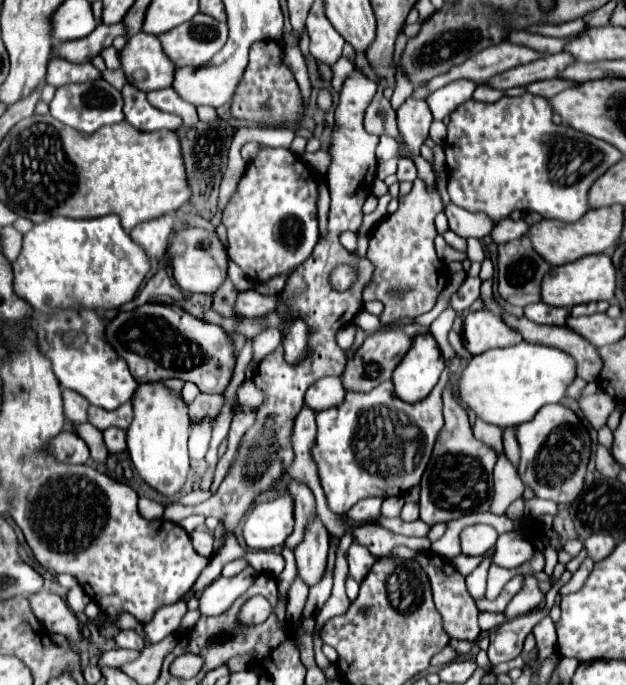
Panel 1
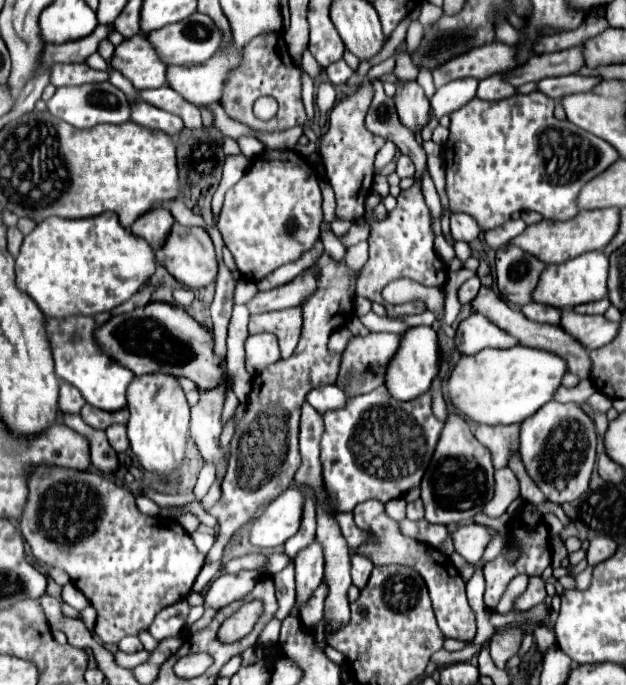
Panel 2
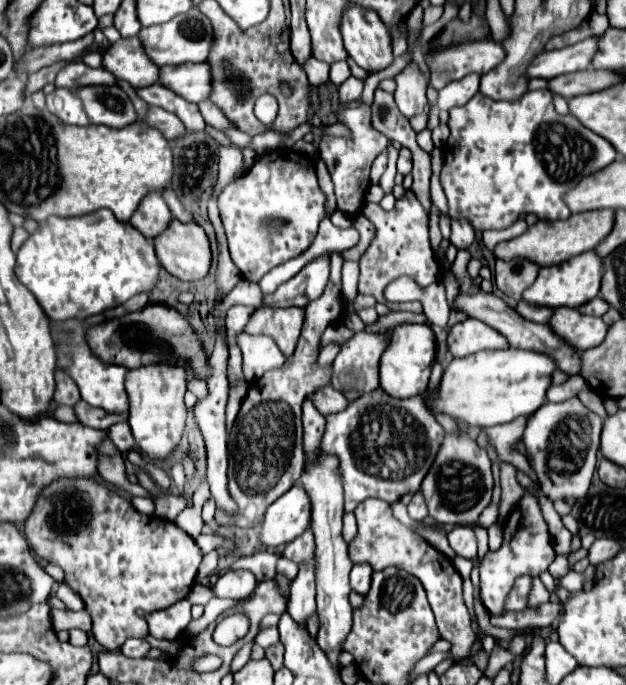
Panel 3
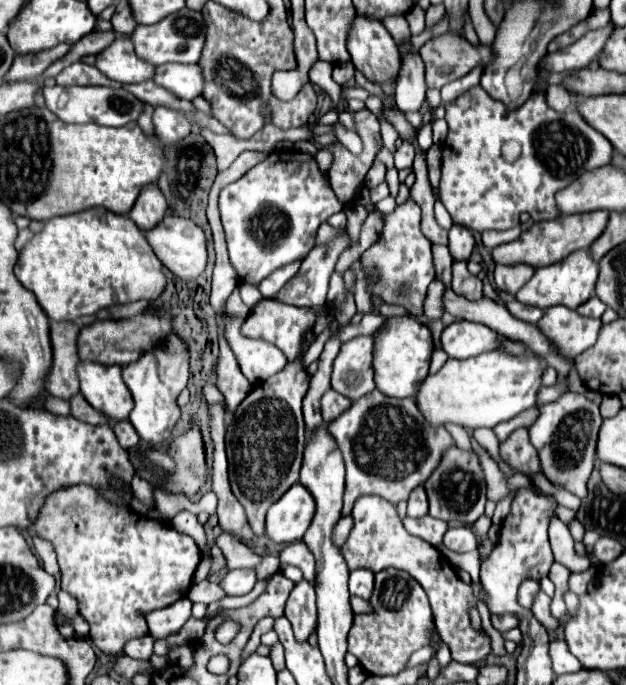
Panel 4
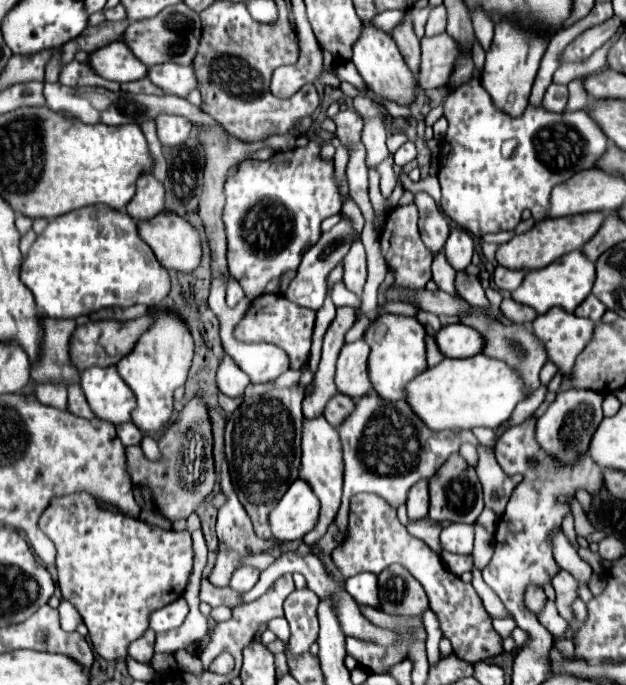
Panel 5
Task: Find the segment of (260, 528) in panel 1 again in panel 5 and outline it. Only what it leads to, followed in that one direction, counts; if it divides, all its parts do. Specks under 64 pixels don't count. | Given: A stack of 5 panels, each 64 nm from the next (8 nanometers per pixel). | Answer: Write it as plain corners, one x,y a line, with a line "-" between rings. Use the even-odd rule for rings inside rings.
296,480
268,516
272,538
280,542
302,540
304,534
314,528
318,510
320,502
312,488
304,480

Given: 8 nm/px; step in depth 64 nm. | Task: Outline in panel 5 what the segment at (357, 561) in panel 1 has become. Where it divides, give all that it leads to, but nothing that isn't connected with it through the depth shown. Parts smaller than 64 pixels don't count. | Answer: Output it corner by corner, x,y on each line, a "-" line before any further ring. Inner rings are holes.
360,572
346,580
346,590
356,602
376,606
378,608
378,588
376,588
376,574

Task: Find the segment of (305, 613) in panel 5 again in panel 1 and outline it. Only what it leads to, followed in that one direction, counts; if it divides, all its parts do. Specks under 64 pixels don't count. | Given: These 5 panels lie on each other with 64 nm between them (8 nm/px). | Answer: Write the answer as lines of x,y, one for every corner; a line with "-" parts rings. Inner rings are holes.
314,516
304,530
304,538
302,542
296,546
294,554
296,554
296,566
298,566
298,574
302,576
302,580
312,586
320,580
324,568
326,568
326,560
328,560
328,530
326,526
320,522
318,516

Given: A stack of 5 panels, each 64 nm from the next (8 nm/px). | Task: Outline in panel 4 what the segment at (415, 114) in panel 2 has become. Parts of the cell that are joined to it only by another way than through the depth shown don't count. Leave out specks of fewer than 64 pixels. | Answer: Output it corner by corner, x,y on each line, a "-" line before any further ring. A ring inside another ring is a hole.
410,42
400,48
404,54
402,68
396,80
396,106
402,112
420,112
426,100
426,80
424,80
424,64
420,54
410,52

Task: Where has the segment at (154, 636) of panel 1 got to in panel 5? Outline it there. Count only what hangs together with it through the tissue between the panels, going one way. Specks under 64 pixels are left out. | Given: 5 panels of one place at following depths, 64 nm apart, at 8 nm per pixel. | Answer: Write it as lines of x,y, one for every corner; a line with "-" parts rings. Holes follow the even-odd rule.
178,598
172,604
150,614
150,628
156,634
164,634
172,628
178,628
184,622
186,614
188,614
188,602
184,598

